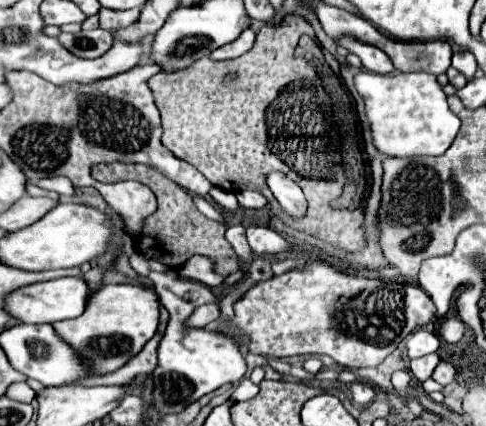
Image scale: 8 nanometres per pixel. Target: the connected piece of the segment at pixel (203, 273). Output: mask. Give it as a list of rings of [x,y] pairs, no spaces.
[[[193,255],[185,261],[183,267],[179,267],[179,275],[185,279],[193,279],[193,281],[201,281],[207,283],[209,287],[219,283],[217,273],[211,269],[211,261],[207,257],[201,255]]]

